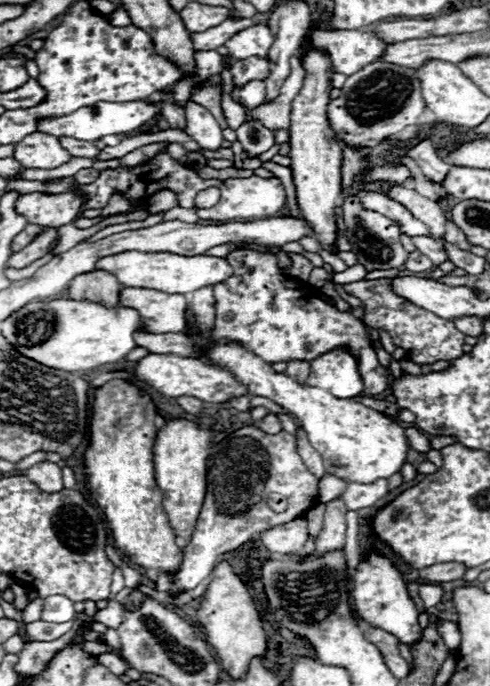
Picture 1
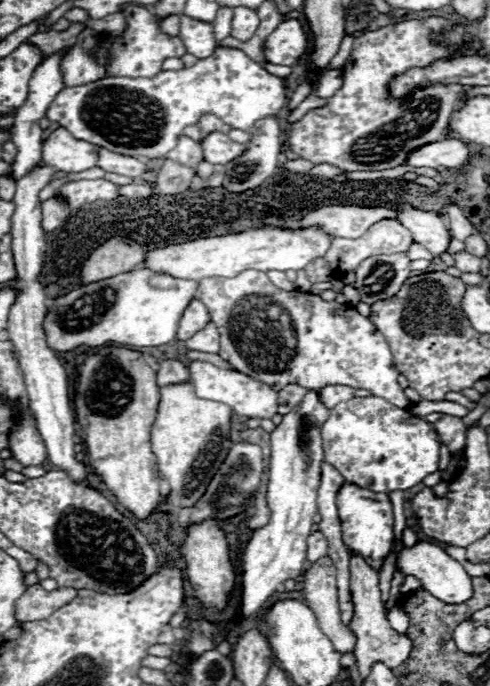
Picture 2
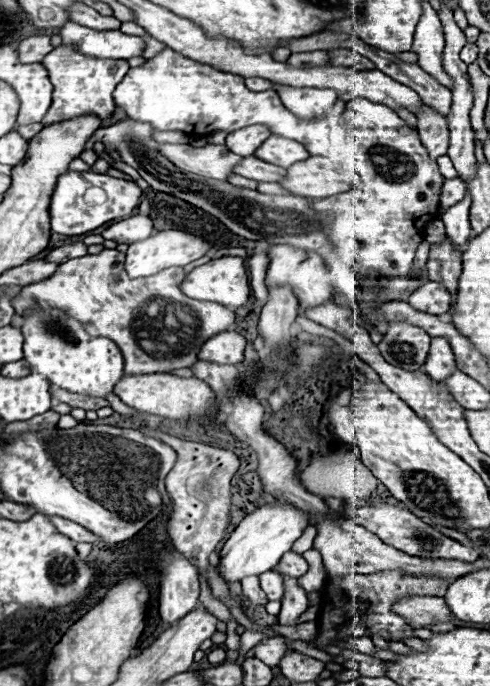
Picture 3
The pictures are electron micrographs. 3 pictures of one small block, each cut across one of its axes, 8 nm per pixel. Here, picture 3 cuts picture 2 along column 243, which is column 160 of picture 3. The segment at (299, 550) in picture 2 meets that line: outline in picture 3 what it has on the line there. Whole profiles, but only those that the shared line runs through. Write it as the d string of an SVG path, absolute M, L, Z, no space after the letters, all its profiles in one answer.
M168 550L158 556L160 568L160 616L168 626L184 618L192 608L198 606L200 584L196 568L176 550Z

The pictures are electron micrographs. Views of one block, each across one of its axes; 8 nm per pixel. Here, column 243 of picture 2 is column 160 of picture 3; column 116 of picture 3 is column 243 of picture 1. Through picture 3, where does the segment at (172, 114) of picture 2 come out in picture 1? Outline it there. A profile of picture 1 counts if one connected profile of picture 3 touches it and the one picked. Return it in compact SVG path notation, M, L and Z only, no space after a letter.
M252 80L252 82L248 82L248 84L240 86L240 88L234 88L230 94L244 108L256 108L266 98L266 86L264 86L262 80Z

